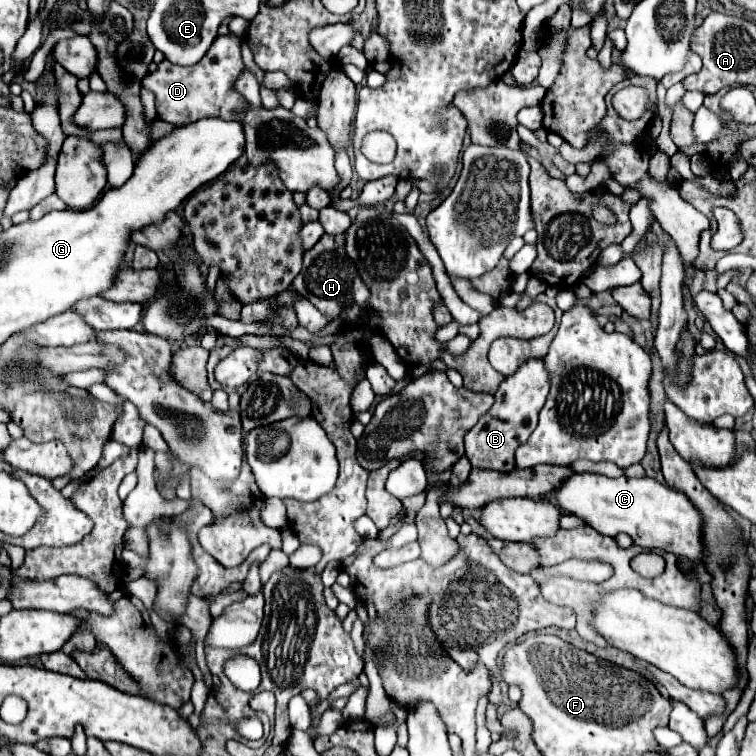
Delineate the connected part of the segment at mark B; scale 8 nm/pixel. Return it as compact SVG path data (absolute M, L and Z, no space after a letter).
M545 358L527 360L513 376L507 376L495 392L495 404L479 418L479 422L465 436L465 456L471 466L509 472L515 468L515 450L525 444L537 426L537 414L545 404L549 392L549 372L545 370Z

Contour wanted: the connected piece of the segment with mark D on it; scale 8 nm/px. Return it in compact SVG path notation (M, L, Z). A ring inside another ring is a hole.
M229 33L216 37L201 62L185 68L163 60L155 72L147 72L141 86L155 94L157 116L173 126L193 124L201 118L221 118L239 120L243 124L247 102L235 92L235 82L245 69L241 55L242 38Z

